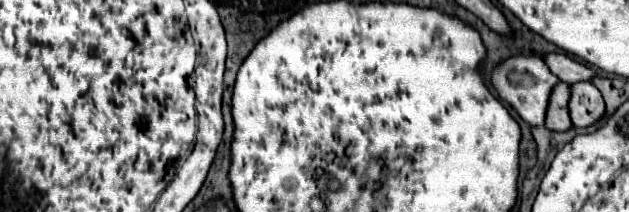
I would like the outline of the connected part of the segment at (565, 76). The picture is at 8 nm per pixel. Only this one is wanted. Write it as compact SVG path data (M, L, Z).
M548 54L544 56L544 62L548 64L548 68L562 78L562 82L568 84L576 84L576 82L590 82L594 78L594 70L572 60L566 54Z

